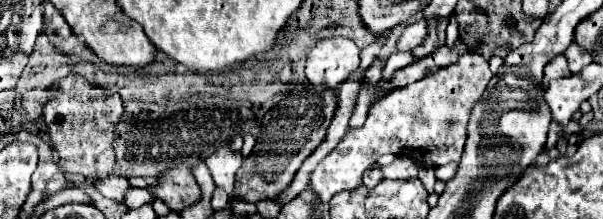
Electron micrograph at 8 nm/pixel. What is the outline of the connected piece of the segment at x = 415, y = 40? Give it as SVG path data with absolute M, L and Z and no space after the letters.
M419 19L405 27L405 31L401 33L401 37L397 41L397 51L415 49L415 45L423 43L423 37L427 37L427 23L425 23L425 19Z

